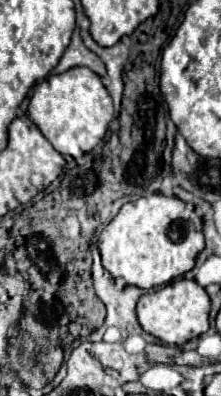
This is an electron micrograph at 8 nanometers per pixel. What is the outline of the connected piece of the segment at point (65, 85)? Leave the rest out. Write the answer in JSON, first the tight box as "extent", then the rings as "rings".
{"extent":[28,66,114,158],"rings":[[[78,66],[56,76],[48,76],[38,84],[30,98],[28,116],[60,154],[76,158],[100,144],[110,120],[114,118],[114,106],[108,90],[100,82],[100,76],[90,68]]]}

